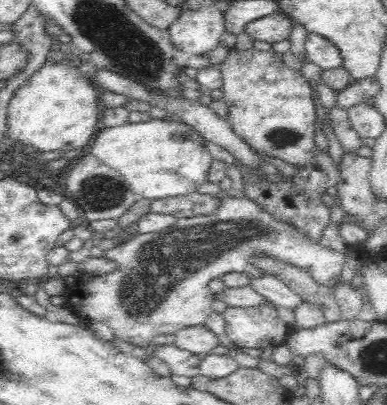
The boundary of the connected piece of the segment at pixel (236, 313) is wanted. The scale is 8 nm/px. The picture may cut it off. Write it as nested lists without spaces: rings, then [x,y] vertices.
[[[271,304],[247,308],[227,307],[222,313],[227,338],[240,348],[273,348],[285,344],[291,333]]]

